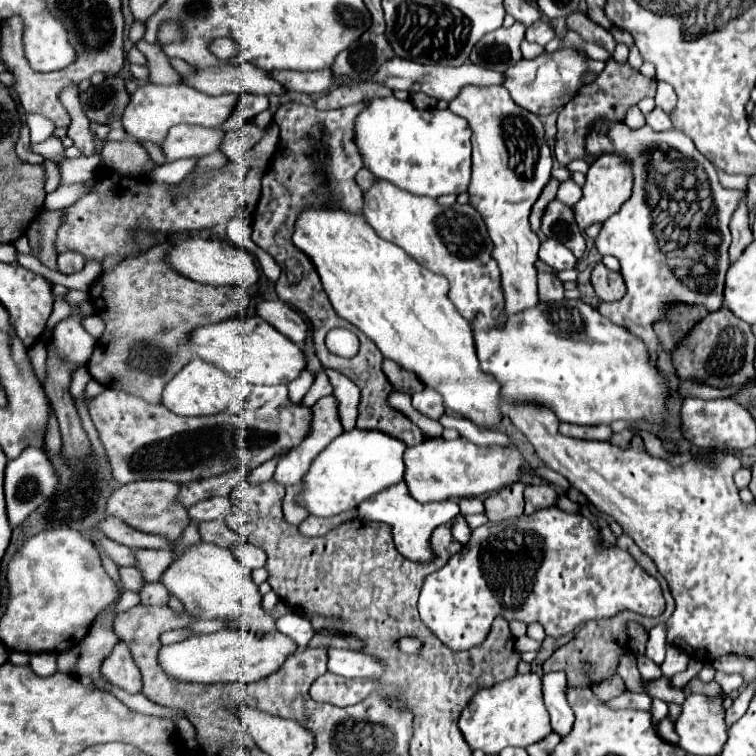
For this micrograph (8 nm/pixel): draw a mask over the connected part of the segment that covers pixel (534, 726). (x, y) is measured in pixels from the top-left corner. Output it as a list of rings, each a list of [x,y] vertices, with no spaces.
[[[526,673],[502,681],[492,689],[482,689],[460,713],[458,727],[470,749],[482,749],[486,755],[496,755],[508,745],[528,747],[538,743],[552,731],[542,699],[542,679],[536,673]]]

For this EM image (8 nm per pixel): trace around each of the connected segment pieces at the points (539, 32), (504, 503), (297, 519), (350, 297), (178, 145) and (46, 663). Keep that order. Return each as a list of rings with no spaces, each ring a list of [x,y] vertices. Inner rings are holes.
[[[536,21],[526,29],[526,41],[530,43],[538,43],[538,45],[546,45],[548,41],[554,39],[554,31],[548,27],[546,21]]]
[[[512,483],[496,493],[490,493],[484,501],[488,519],[492,523],[500,523],[504,519],[512,519],[512,517],[520,517],[524,513],[524,483]]]
[[[300,483],[288,485],[288,487],[286,487],[286,495],[284,495],[284,499],[282,499],[284,517],[286,517],[286,521],[292,523],[292,525],[300,525],[300,523],[306,519],[306,515],[308,515],[308,511],[304,511],[304,507],[300,507],[300,505],[296,503],[296,495],[300,495]]]
[[[308,209],[300,215],[292,241],[300,251],[304,251],[322,279],[324,291],[334,307],[334,311],[358,327],[386,359],[396,361],[406,371],[416,373],[416,377],[438,391],[444,397],[444,405],[458,415],[470,419],[480,429],[494,429],[500,425],[504,413],[500,403],[500,383],[480,371],[480,361],[474,349],[472,325],[452,307],[448,299],[448,281],[442,275],[428,271],[418,265],[410,255],[406,255],[394,243],[376,235],[376,231],[366,223],[364,217],[332,211],[332,209]]]
[[[174,125],[162,145],[168,161],[176,159],[200,159],[214,151],[220,151],[224,139],[222,129],[206,129],[198,125]]]
[[[34,653],[34,655],[30,655],[30,667],[38,677],[52,675],[52,673],[56,673],[56,655],[54,653],[48,653],[48,655]]]

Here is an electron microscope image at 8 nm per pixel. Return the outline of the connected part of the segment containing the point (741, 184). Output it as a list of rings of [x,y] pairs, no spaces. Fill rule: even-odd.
[[[718,171],[718,179],[728,189],[740,189],[740,191],[744,191],[746,185],[748,185],[748,177],[746,175],[728,175],[724,171]]]

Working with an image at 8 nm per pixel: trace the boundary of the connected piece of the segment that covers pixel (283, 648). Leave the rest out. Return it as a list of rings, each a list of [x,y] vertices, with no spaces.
[[[222,629],[216,633],[190,635],[180,643],[162,647],[158,653],[158,663],[168,677],[174,677],[180,683],[252,683],[280,669],[294,651],[296,643],[278,631],[260,639],[258,635],[246,631]]]

